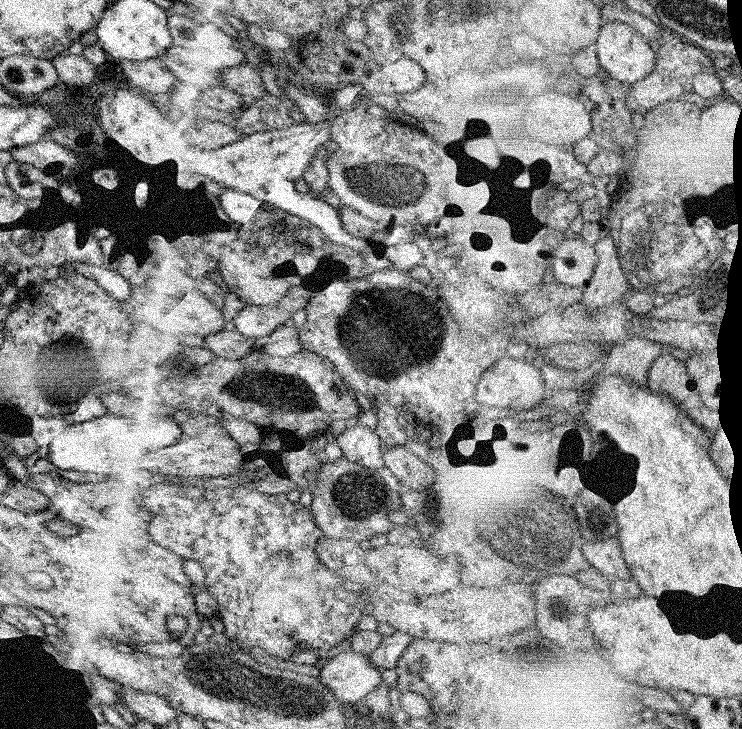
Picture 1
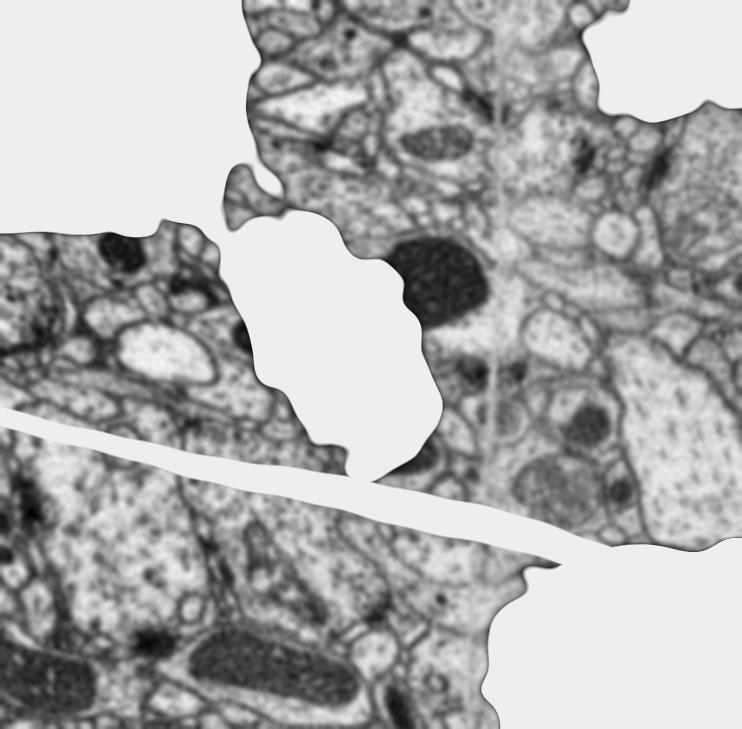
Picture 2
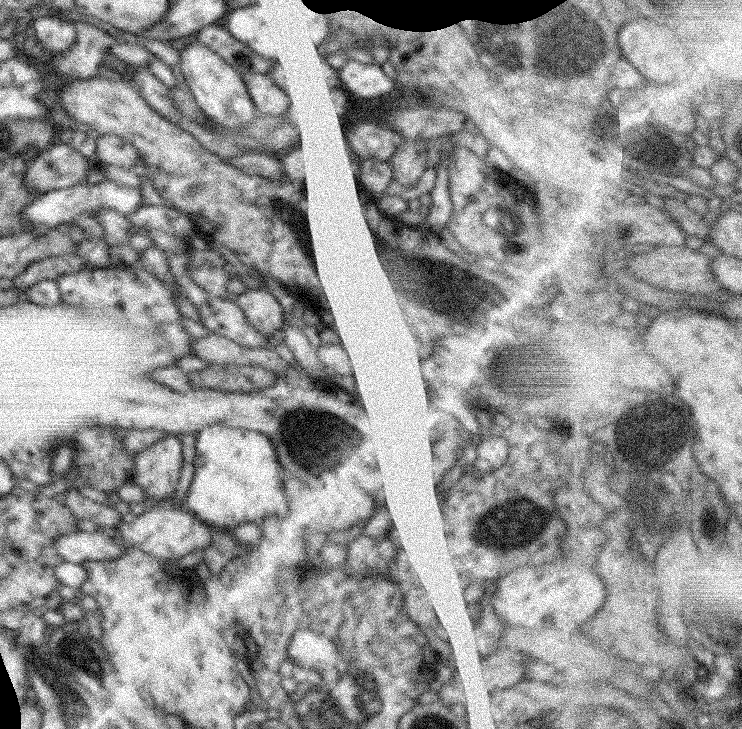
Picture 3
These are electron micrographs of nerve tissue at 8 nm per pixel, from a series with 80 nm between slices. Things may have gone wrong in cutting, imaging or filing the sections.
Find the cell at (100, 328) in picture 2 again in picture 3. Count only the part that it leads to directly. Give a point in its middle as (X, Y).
(158, 469)

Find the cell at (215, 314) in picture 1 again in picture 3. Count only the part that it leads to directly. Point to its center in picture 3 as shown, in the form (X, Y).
(263, 310)

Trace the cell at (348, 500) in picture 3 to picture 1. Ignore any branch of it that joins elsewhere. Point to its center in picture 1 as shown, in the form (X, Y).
(202, 451)

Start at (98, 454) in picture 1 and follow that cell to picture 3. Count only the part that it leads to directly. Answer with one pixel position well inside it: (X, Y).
(232, 476)

